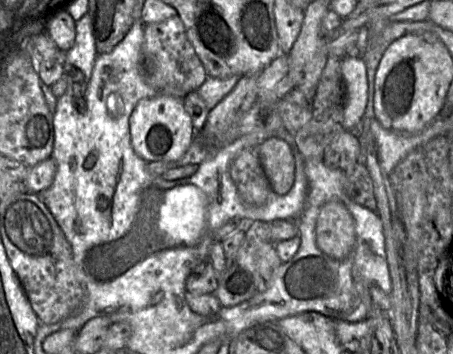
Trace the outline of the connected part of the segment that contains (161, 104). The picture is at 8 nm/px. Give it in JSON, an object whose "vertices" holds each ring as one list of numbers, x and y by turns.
{"vertices":[[157,95,142,99,135,107,129,120,131,143,145,161,179,160,191,146,197,132,182,100,171,95]]}

